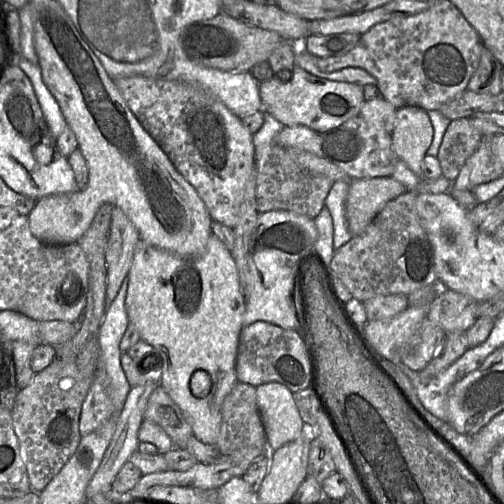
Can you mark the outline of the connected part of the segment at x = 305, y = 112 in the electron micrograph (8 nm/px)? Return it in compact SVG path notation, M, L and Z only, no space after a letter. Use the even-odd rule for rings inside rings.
M296 65L259 82L258 91L264 112L271 114L284 126L303 125L316 131L336 128L359 115L365 101L363 86L319 78Z

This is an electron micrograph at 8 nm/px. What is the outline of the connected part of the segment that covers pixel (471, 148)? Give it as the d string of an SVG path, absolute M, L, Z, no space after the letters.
M469 117L451 120L437 154L442 176L454 181L466 160L478 148L481 137Z

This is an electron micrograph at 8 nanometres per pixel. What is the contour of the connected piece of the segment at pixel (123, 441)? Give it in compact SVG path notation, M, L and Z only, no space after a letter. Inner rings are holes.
M147 382L140 386L132 387L126 399L123 410L117 422L116 430L110 441L110 444L104 454L102 462L93 475L85 490L86 499L94 498L99 494L104 494L111 488L112 482L118 474L121 467L129 461L130 456L138 450L140 441L138 431L144 420L144 413L148 398L151 392L158 386L157 383Z

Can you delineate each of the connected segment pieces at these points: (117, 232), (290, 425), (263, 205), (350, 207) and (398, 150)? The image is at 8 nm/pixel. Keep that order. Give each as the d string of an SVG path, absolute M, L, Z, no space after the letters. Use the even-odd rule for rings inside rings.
M112 206L110 232L106 244L105 312L128 275L140 241L134 224L120 208Z
M270 382L256 387L257 405L265 429L269 451L302 437L304 422L294 401L294 394L283 384Z
M273 144L261 150L256 159L255 200L259 213L287 210L314 219L324 207L329 190L335 183L325 175L299 165L287 148Z
M392 176L349 179L345 216L352 236L361 234L388 201L407 191Z
M405 106L396 110L392 133L393 150L421 180L422 162L432 143L434 130L427 111Z

